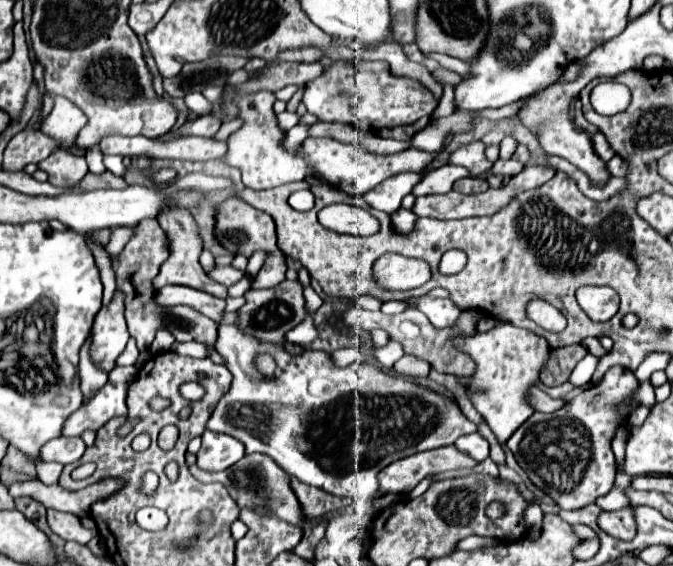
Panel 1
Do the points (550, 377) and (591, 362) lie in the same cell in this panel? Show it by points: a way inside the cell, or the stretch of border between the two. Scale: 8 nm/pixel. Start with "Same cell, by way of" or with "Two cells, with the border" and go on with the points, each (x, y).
Two cells, with the border (568, 382), (577, 363), (587, 353)

